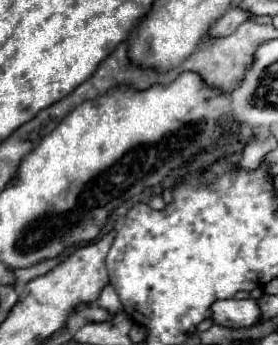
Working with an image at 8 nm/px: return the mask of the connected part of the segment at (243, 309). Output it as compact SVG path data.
M221 299L221 301L215 301L209 307L209 311L215 325L231 327L231 329L251 327L259 321L259 315L261 315L255 299L245 299L245 301Z

